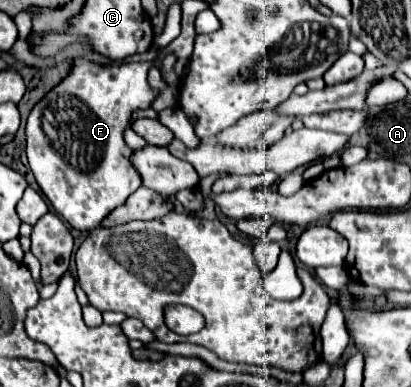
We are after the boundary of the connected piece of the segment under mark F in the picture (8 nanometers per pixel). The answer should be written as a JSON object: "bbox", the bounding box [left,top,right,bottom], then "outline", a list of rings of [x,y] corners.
{"bbox":[27,59,161,231],"outline":[[[77,59],[71,75],[63,79],[63,83],[59,83],[55,89],[51,89],[33,107],[27,119],[29,167],[57,215],[61,215],[77,231],[95,229],[111,209],[123,205],[123,201],[127,201],[127,197],[141,185],[141,177],[137,175],[133,165],[129,165],[131,149],[123,141],[123,129],[129,125],[131,113],[135,109],[147,109],[155,97],[153,89],[147,83],[149,65],[159,67],[161,61],[101,67]]]}

